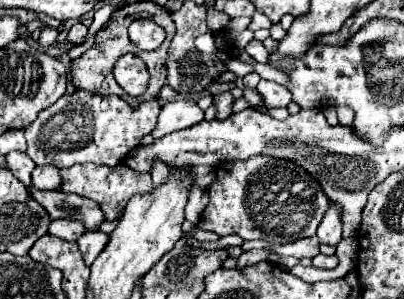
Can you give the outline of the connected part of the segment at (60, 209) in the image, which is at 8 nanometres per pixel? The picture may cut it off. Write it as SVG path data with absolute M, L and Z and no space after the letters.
M30 189L30 193L48 211L50 219L76 219L84 223L88 231L98 231L100 225L106 221L100 205L86 197L66 195L66 193L60 193L58 189L54 191Z

